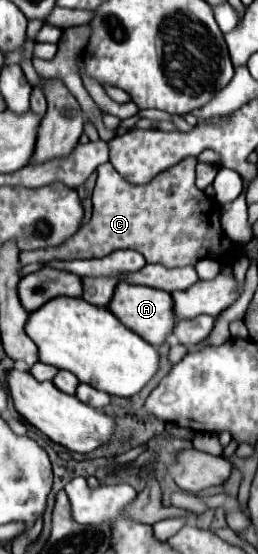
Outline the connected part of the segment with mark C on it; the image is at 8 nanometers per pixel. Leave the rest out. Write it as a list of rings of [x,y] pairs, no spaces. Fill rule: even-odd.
[[[186,157],[158,173],[148,185],[130,185],[112,165],[100,165],[92,193],[92,219],[68,243],[56,249],[22,251],[18,257],[20,265],[52,259],[106,257],[120,247],[136,249],[148,263],[160,263],[164,267],[196,265],[200,259],[216,259],[224,265],[236,263],[238,247],[220,227],[221,207],[195,185],[196,163],[196,157]]]

